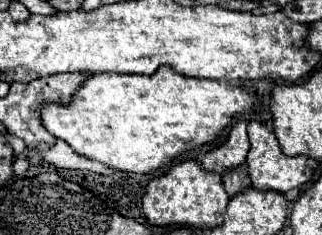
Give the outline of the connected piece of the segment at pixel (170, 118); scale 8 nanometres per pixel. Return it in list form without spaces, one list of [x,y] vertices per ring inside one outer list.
[[[159,67],[155,75],[117,75],[117,73],[101,73],[101,75],[91,75],[81,83],[81,89],[77,89],[77,93],[73,95],[73,101],[69,105],[41,105],[41,123],[43,127],[57,139],[67,141],[79,155],[87,157],[87,159],[95,159],[111,169],[117,171],[127,171],[127,173],[151,173],[159,167],[169,165],[171,159],[181,157],[183,153],[191,151],[193,147],[199,147],[203,143],[211,143],[227,125],[231,125],[235,121],[235,117],[243,117],[247,111],[253,111],[257,107],[257,101],[245,93],[243,89],[229,85],[227,81],[215,81],[215,79],[199,79],[199,77],[185,77],[179,75],[177,71],[173,71],[171,67]]]

